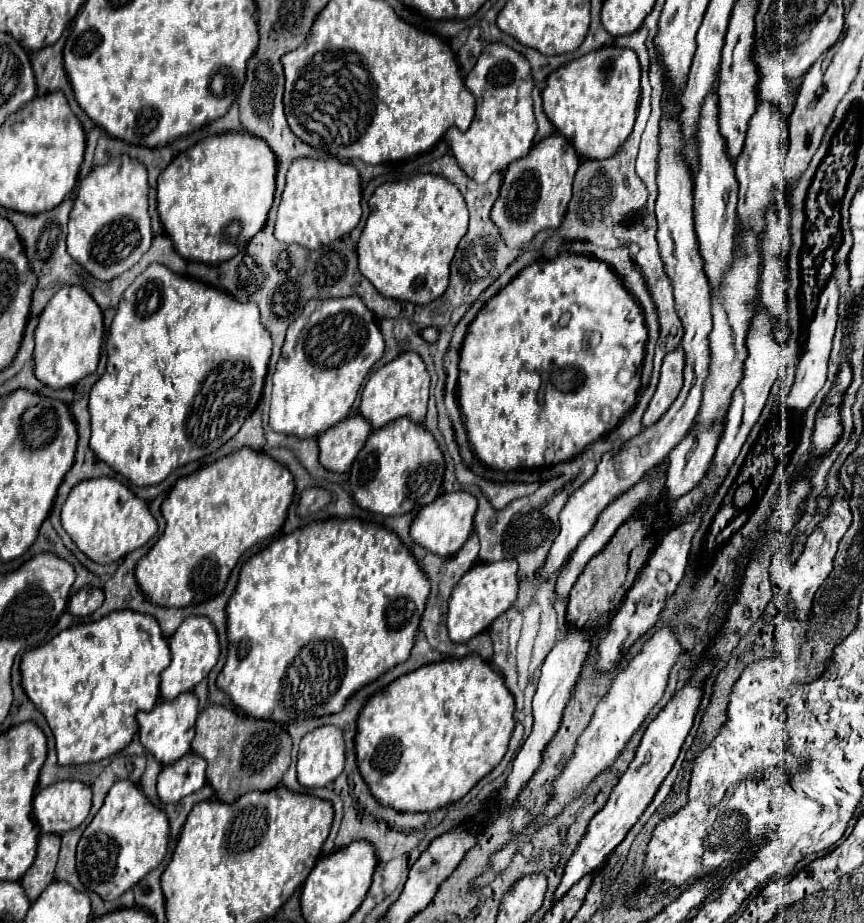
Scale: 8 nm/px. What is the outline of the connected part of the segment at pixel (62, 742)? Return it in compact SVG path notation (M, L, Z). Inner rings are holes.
M125 609L113 611L103 619L107 621L99 623L103 625L103 633L99 633L101 639L97 639L97 621L77 627L73 625L61 631L49 643L27 651L21 659L21 687L33 701L33 705L37 705L37 709L45 715L53 731L59 765L81 765L101 761L125 749L137 733L137 711L147 711L155 707L159 699L161 671L171 661L169 645L155 617Z

